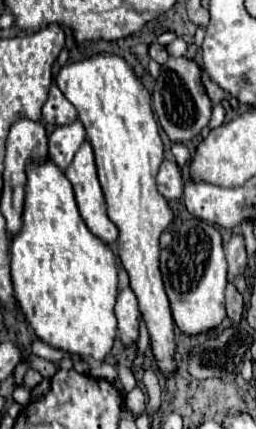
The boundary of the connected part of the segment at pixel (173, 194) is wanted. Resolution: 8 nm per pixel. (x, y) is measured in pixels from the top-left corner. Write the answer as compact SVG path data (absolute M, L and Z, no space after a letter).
M162 161L158 171L158 191L168 199L180 199L184 191L184 179L174 161Z

